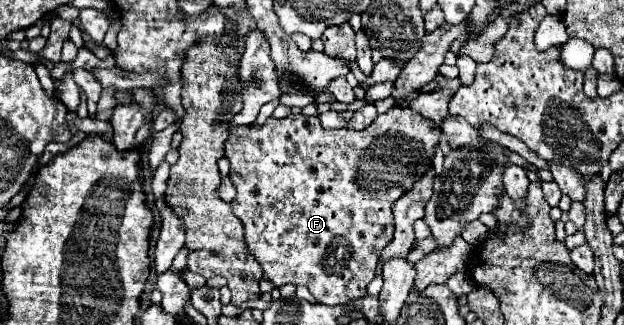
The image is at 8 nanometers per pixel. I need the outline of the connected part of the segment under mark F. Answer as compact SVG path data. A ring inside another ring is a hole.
M394 106L388 112L378 114L376 120L368 128L364 128L360 132L350 130L350 128L324 130L316 116L314 118L306 118L302 114L298 114L298 116L290 114L284 120L268 118L266 124L262 124L262 126L252 124L252 126L238 126L238 128L234 128L230 132L230 136L226 140L226 148L224 148L224 154L230 160L230 180L232 180L234 188L236 188L236 192L238 192L236 198L230 202L230 206L232 206L232 212L244 222L248 250L260 262L264 278L270 280L276 288L280 288L284 284L294 284L294 286L302 284L314 294L316 302L326 304L326 306L336 306L340 302L350 302L350 300L356 300L356 298L364 298L366 296L366 286L374 278L374 272L376 272L376 266L378 266L378 258L380 258L380 250L384 250L384 246L392 240L392 234L394 234L392 204L402 194L406 194L432 168L432 160L434 160L434 154L436 154L436 146L438 146L440 134L442 134L442 130L440 130L438 124L434 124L432 120L426 120L424 116L416 114L410 108L400 108L400 106Z

